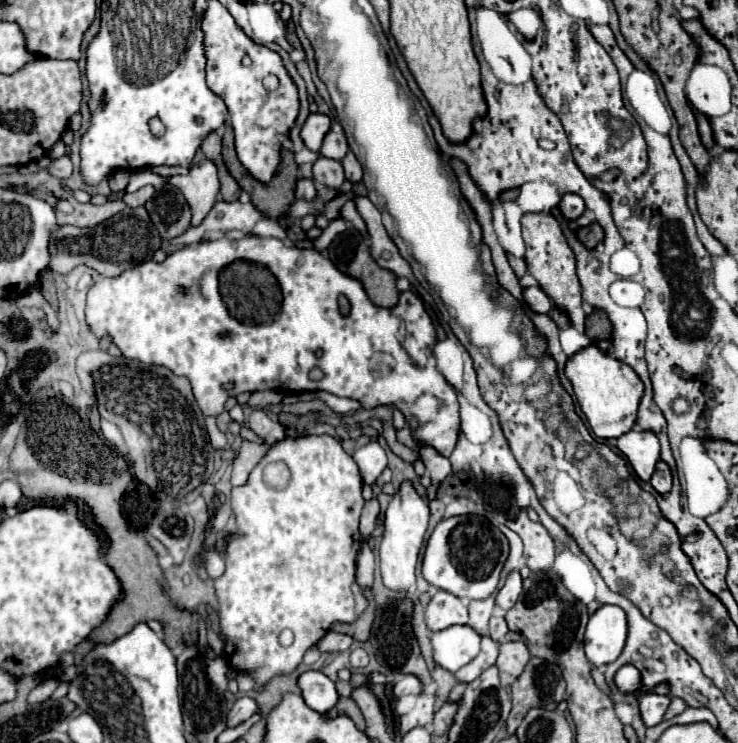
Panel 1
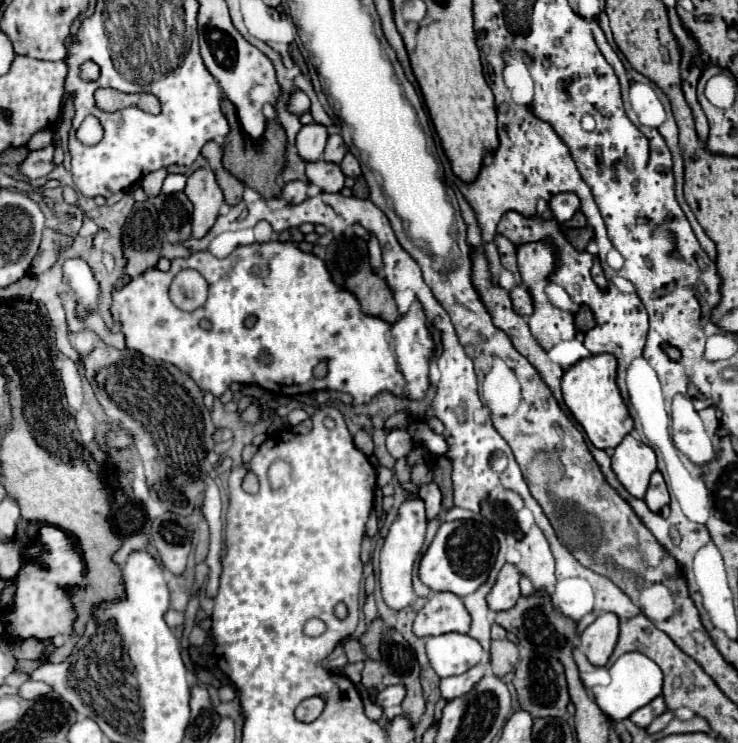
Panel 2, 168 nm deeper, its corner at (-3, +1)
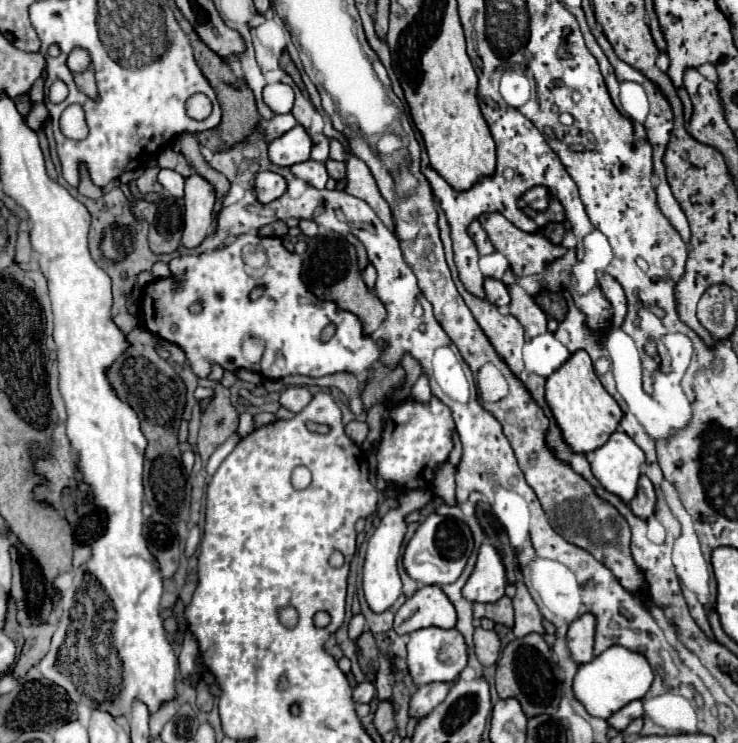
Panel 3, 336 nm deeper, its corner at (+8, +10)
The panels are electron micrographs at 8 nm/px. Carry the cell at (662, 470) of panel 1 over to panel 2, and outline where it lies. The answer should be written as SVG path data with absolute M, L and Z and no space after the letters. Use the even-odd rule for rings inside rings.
M658 471L650 479L650 487L648 487L646 495L644 495L644 501L648 503L648 509L654 511L654 513L660 513L660 509L664 505L668 505L668 501L670 501L666 483L664 483L664 479L662 479L662 475Z

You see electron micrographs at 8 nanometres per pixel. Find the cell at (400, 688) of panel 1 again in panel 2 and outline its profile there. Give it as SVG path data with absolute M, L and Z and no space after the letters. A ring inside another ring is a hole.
M392 685L392 687L384 687L382 691L378 691L376 695L376 703L386 709L386 707L394 707L394 705L400 705L402 699L406 695L406 689L404 685Z

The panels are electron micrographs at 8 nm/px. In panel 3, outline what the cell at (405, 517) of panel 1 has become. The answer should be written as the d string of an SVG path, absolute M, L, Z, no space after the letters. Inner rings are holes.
M417 488L417 490L403 492L399 496L397 508L391 508L381 518L381 524L377 526L377 530L369 538L367 556L365 556L365 564L363 564L363 592L365 592L367 604L373 612L385 612L401 596L401 578L399 578L399 570L397 570L397 560L399 560L399 550L401 550L401 544L403 544L403 538L407 534L405 518L413 510L421 510L431 498L433 498L433 490L429 490L429 488L427 490Z

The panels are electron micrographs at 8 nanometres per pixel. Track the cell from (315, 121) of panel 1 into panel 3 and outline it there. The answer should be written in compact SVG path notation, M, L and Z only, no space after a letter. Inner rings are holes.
M301 124L281 134L269 144L269 158L277 166L293 166L297 162L305 162L309 160L309 152L311 152L311 136Z

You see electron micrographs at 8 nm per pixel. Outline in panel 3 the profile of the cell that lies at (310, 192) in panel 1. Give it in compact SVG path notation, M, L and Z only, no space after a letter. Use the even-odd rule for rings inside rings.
M261 172L255 182L255 194L261 204L273 202L287 192L287 180L277 172Z

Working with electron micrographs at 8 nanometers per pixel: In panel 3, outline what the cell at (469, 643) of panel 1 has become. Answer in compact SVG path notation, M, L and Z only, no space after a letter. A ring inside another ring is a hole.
M437 626L421 628L413 634L409 634L407 644L407 664L409 672L417 686L429 684L429 682L455 682L459 678L459 672L467 666L467 644L465 638L461 638L461 632L451 628L443 630Z

